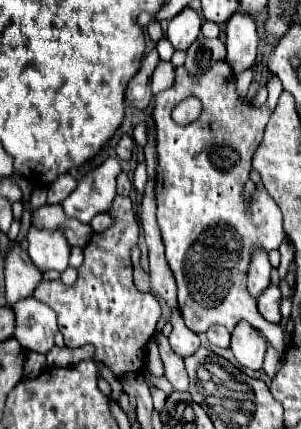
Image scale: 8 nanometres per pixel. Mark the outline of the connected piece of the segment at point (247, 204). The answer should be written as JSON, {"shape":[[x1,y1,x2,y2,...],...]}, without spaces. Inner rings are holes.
{"shape":[[215,63,209,71,199,77,187,75,185,67,175,69,175,83,157,93,153,101,153,119,157,127,157,153,159,153,159,167,157,167,157,223,161,227,163,245,165,245,165,259,177,279,179,291,179,311,185,319,185,325,195,331,203,333,211,325,219,323,229,331,241,319,249,321,255,329,265,331,267,341,279,353,285,351,285,341,281,327,271,327,269,321,261,317,257,311,255,299,247,291,247,269,243,263,249,261,249,251,253,245,263,245,267,251,279,249,281,241,285,239,283,233,283,217,277,203,269,199,267,192,262,192,261,198,253,197,247,201,243,197,243,185,249,179,251,171,251,157,261,143,263,129,271,117,271,111,277,105,279,95,283,93,283,83,277,78,277,83,267,83,269,97,263,107,253,109,251,105,243,105,237,99,235,79,227,63],[189,95,195,95,203,103,203,111,197,121,181,127,171,119,171,111]]}

